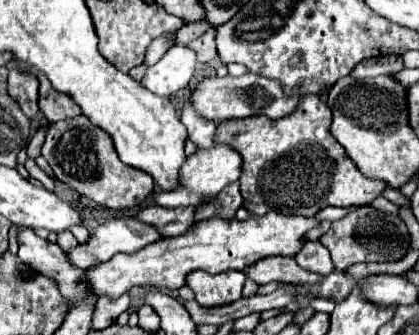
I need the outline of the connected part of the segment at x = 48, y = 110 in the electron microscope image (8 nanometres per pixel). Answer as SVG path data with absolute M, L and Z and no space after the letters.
M38 73L38 81L40 81L40 111L50 123L56 123L66 117L76 117L82 113L66 93L54 91L42 73Z

